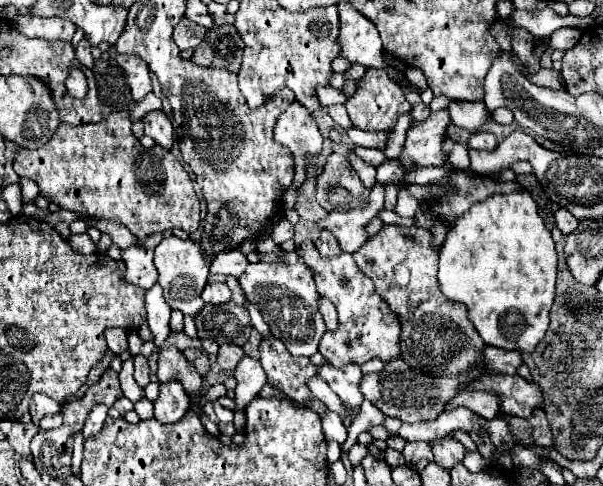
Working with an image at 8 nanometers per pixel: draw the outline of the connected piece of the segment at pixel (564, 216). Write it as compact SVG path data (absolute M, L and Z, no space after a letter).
M558 208L554 212L554 218L556 218L556 226L562 230L564 236L570 234L570 232L574 232L578 228L578 224L580 224L580 220L576 216L572 216L566 208Z

